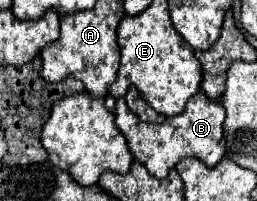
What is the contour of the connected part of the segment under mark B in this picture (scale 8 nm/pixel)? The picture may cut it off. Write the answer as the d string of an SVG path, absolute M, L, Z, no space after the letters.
M198 92L184 108L184 112L166 118L162 124L142 122L134 112L128 110L124 98L116 100L116 124L122 130L122 134L128 140L128 146L132 150L132 156L142 162L148 172L156 178L164 178L170 168L174 168L182 158L194 156L206 166L216 166L224 154L224 118L226 110L222 108L220 100L208 98L204 92Z

